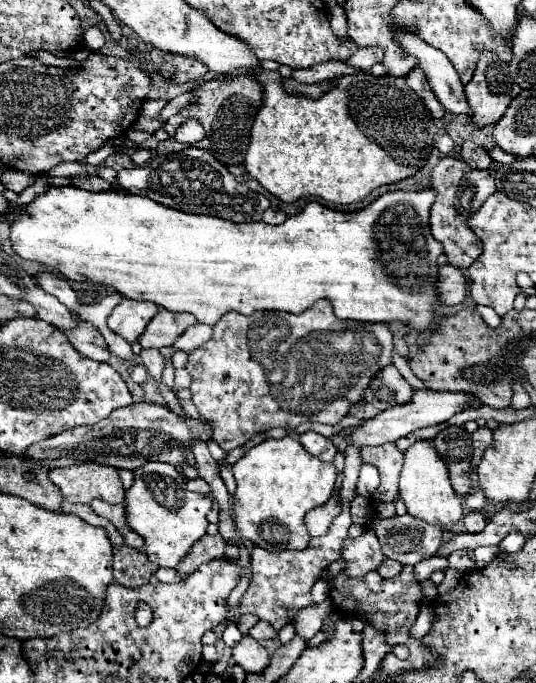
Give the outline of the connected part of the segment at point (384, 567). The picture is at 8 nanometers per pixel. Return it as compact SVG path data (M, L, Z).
M384 560L382 564L380 564L380 568L378 568L378 574L382 576L382 578L396 578L398 574L402 572L402 564L398 564L398 562L394 562L394 560Z

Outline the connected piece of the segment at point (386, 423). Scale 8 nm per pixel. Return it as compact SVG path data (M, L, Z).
M416 390L414 392L414 398L408 402L408 404L400 404L400 406L392 406L384 412L380 412L378 416L374 418L368 418L368 420L362 420L360 426L354 426L354 428L342 428L338 430L330 440L334 442L334 446L344 454L346 448L350 444L358 446L358 448L364 448L364 446L380 446L380 444L386 444L386 442L396 442L398 438L402 436L408 436L410 432L418 430L418 428L424 428L424 426L436 426L436 424L442 424L446 422L448 418L452 418L456 412L464 410L470 400L474 400L474 396L468 396L468 394L462 394L462 392L432 392L432 390Z

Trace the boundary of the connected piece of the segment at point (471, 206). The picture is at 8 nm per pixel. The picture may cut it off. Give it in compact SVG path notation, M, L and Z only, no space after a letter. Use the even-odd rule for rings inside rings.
M446 156L432 170L430 186L438 190L438 198L430 210L432 236L444 244L444 252L446 252L450 264L454 264L458 268L468 268L482 254L482 240L470 230L468 220L472 214L476 214L482 208L484 200L496 192L494 170L492 168L474 170L474 168L468 168L466 162Z

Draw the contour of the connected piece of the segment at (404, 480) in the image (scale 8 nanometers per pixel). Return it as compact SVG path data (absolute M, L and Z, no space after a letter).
M420 440L404 452L404 464L399 481L399 496L404 500L410 516L430 522L434 526L442 526L444 530L458 526L460 518L464 516L462 502L460 496L452 490L446 464L440 460L432 442Z

